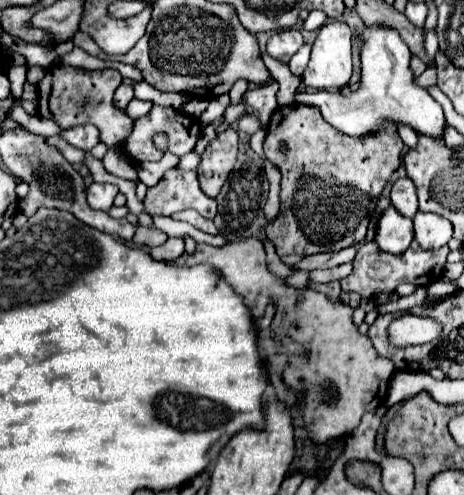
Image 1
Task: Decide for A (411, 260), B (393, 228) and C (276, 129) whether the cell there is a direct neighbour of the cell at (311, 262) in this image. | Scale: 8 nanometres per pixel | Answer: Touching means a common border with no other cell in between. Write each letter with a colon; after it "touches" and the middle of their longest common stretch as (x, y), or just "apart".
A: touches (356, 253)
B: apart
C: touches (332, 250)

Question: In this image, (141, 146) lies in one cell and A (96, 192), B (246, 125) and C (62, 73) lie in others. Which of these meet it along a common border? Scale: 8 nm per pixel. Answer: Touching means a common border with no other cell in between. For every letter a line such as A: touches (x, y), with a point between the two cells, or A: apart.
A: apart
B: apart
C: touches (130, 132)

